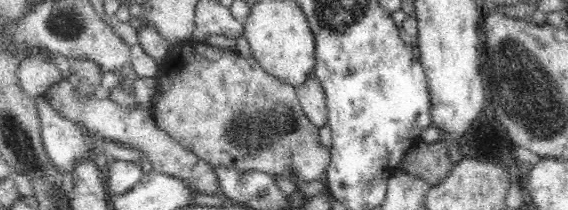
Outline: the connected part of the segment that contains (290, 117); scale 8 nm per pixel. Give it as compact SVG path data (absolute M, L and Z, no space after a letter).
M192 39L182 45L171 45L160 67L150 110L155 128L213 167L260 171L282 178L288 178L288 173L294 171L301 182L310 183L320 181L331 163L331 149L322 145L319 129L304 113L297 86L280 81L266 72L254 56L242 57L238 51L212 47L206 42L192 43Z

